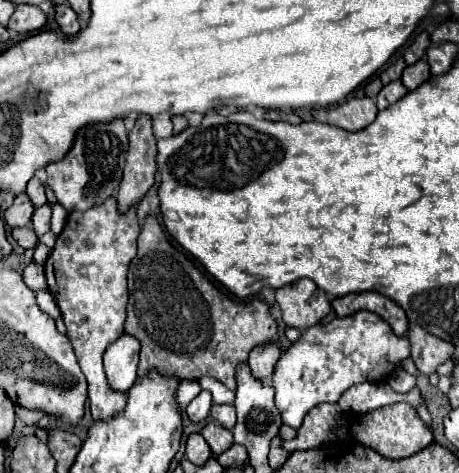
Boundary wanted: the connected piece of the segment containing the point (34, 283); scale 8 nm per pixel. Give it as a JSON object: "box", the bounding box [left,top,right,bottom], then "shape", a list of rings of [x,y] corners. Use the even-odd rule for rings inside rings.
{"box":[24,262,46,290],"shape":[[[30,262],[30,266],[24,270],[24,282],[32,290],[46,290],[46,276],[44,276],[44,266]]]}

